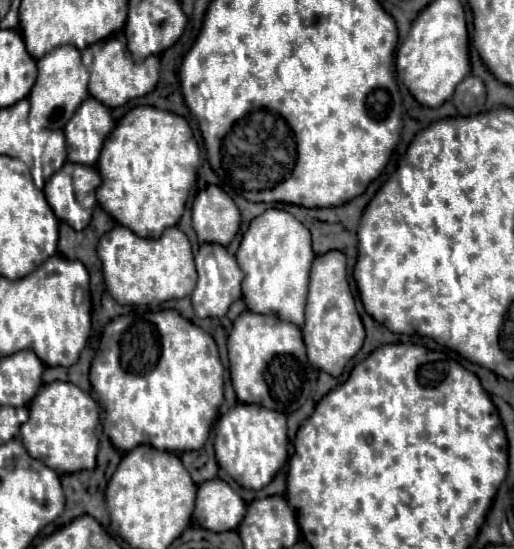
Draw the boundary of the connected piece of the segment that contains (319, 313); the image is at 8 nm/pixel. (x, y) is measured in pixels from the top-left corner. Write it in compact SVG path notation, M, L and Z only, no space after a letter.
M329 251L317 255L309 273L309 293L305 309L305 325L301 329L307 347L307 359L313 367L339 377L349 359L361 349L365 339L363 323L355 311L355 301L347 283L345 255L341 251Z

